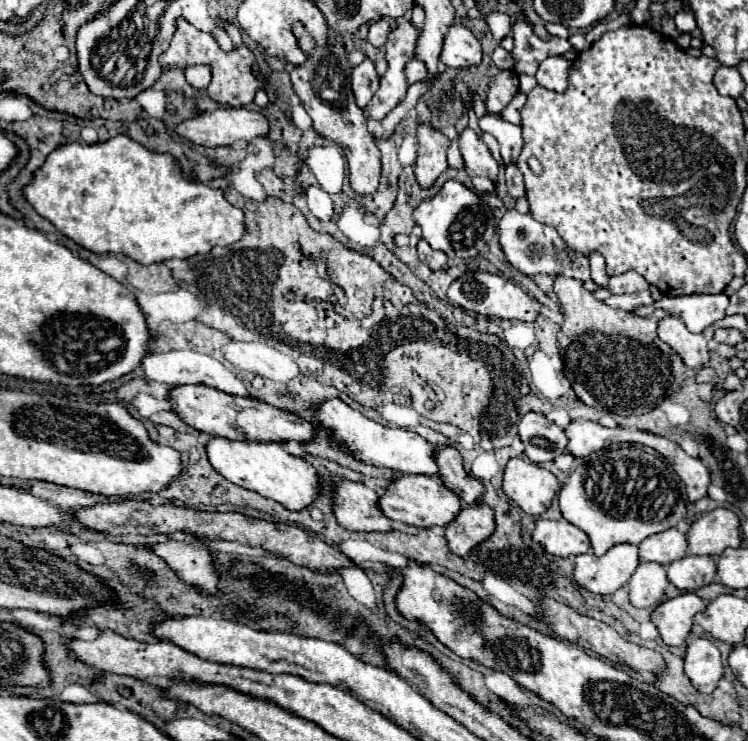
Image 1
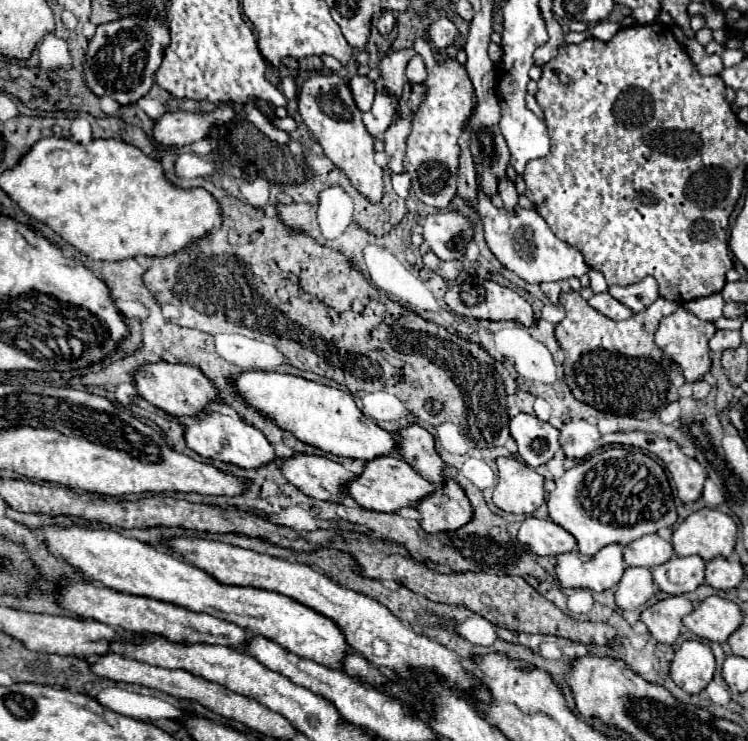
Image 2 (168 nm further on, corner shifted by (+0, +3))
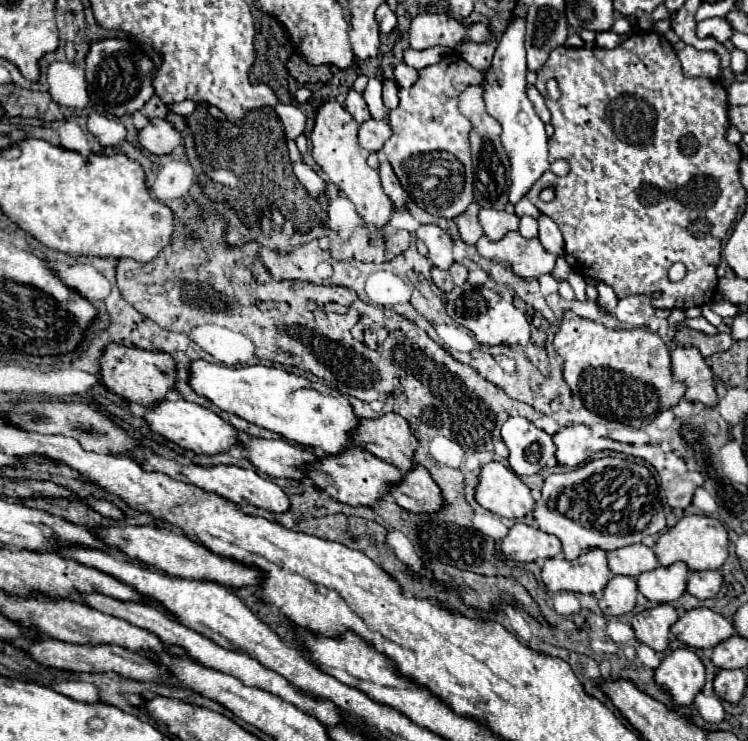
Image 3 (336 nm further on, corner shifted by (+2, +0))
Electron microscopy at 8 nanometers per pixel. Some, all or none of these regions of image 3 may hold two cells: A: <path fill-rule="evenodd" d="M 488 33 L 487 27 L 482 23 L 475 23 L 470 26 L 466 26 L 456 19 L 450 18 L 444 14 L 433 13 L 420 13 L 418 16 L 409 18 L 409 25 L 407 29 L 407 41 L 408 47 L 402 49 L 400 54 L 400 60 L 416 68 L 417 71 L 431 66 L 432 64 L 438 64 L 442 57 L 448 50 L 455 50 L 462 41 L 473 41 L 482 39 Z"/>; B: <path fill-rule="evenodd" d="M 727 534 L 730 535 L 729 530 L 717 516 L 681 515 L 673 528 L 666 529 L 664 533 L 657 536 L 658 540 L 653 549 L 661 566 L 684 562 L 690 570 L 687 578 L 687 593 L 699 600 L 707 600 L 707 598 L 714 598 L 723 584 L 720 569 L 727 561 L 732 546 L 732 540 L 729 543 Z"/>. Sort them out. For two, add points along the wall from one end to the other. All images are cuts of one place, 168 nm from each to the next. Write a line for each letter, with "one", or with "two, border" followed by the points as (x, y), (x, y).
A: two, border (409, 46), (419, 50), (432, 45), (441, 45), (448, 49)
B: two, border (719, 571), (716, 569), (705, 569), (690, 572)

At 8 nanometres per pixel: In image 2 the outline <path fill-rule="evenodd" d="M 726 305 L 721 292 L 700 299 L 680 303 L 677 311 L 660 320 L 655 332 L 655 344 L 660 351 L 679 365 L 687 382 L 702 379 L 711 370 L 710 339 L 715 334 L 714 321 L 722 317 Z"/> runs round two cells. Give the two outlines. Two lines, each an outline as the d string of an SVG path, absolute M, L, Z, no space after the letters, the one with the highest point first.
M721 292L680 303L685 311L691 312L691 315L694 315L697 319L712 322L722 317L724 305L726 305L726 302Z
M679 306L677 311L660 320L654 338L655 344L660 351L663 351L668 359L679 365L685 380L687 382L695 382L710 373L712 351L710 351L708 342L710 342L715 331L714 322L697 319L694 315L691 315L691 312L685 311L683 307Z

